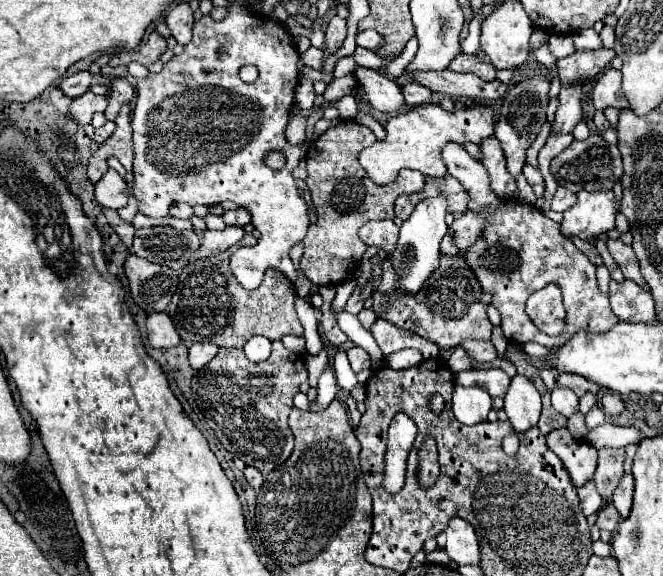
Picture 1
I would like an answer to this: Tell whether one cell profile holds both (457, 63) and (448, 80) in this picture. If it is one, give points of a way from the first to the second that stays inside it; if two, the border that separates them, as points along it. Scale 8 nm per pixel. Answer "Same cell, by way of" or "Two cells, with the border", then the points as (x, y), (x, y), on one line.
Two cells, with the border (448, 68), (451, 71), (455, 71), (456, 73), (475, 74), (477, 77), (480, 77), (485, 81), (492, 81), (493, 79), (497, 79)

